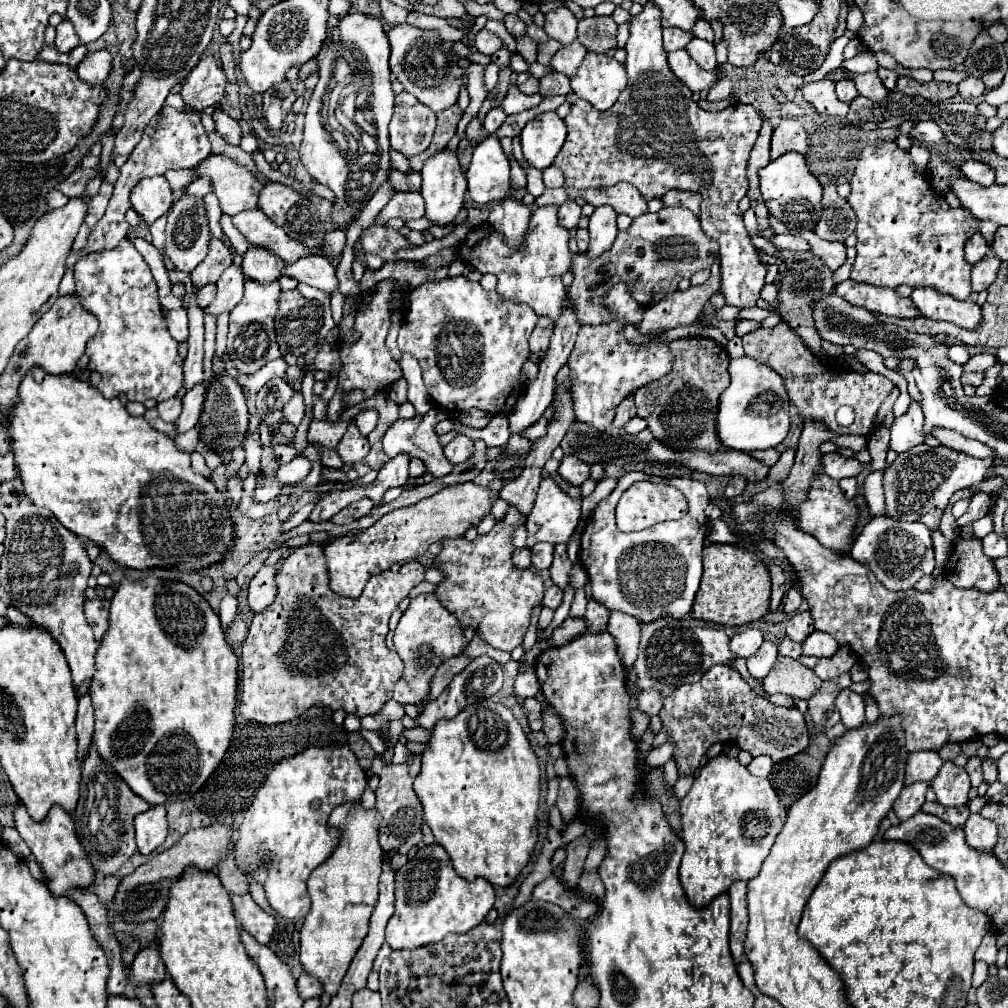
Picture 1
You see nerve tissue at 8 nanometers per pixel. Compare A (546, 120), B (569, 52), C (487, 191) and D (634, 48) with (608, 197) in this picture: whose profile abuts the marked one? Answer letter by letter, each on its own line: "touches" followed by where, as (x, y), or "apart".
A: apart
B: apart
C: apart
D: touches (619, 182)

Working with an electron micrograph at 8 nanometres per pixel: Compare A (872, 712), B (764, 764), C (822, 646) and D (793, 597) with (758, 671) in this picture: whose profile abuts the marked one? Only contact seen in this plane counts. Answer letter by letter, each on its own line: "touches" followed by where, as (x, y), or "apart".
A: apart
B: apart
C: apart
D: apart

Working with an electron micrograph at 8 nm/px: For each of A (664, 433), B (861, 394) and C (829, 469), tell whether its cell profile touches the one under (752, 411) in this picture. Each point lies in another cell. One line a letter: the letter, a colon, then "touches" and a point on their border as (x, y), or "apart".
A: touches (718, 405)
B: touches (775, 371)
C: apart

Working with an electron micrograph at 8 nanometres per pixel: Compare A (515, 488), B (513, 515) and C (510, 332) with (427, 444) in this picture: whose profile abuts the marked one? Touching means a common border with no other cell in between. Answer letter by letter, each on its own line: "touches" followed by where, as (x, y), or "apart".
A: apart
B: apart
C: touches (443, 408)

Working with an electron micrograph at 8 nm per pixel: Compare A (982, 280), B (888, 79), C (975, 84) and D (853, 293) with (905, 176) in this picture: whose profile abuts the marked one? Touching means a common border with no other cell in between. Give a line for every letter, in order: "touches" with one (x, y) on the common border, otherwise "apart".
A: touches (970, 279)
B: apart
C: apart
D: touches (871, 284)

